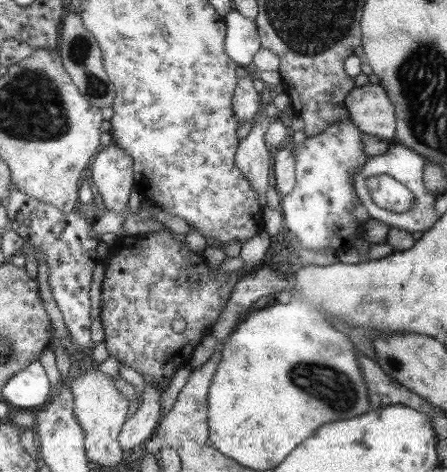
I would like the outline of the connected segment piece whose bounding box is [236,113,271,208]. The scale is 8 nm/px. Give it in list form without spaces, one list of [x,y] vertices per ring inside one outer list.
[[[262,113],[260,122],[256,122],[248,136],[240,141],[239,154],[236,154],[239,169],[251,182],[252,189],[258,191],[260,208],[267,205],[266,191],[270,187],[270,152],[265,142],[265,134],[270,126],[270,117]]]

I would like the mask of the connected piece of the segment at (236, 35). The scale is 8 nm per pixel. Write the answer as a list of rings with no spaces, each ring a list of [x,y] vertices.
[[[230,11],[225,17],[227,22],[226,51],[236,65],[250,68],[254,55],[261,47],[257,24],[242,16],[238,11]]]

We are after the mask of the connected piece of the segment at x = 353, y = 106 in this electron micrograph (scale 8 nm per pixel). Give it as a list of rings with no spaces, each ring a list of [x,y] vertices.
[[[368,83],[350,90],[344,108],[350,112],[351,122],[365,134],[382,139],[398,133],[395,105],[380,85]]]

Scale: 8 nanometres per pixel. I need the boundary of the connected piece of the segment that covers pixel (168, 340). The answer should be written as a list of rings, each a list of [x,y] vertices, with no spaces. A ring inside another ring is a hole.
[[[168,228],[118,238],[117,244],[110,247],[106,266],[101,314],[111,356],[138,371],[146,385],[155,384],[162,396],[169,388],[176,370],[189,363],[195,349],[205,339],[205,332],[211,331],[214,322],[218,322],[222,309],[226,307],[239,281],[238,271],[225,272],[220,267],[212,270],[201,252],[192,252],[185,242],[176,241]],[[179,318],[186,321],[184,332],[174,332],[172,328],[172,322]]]

